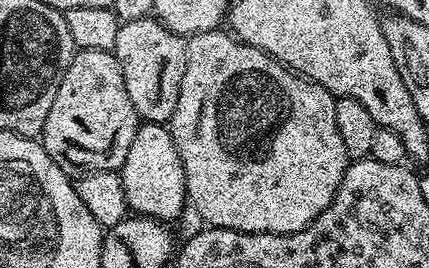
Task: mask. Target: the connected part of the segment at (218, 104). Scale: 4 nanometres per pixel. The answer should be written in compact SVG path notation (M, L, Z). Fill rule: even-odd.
M224 28L209 29L206 33L195 33L187 41L187 71L183 71L183 83L179 87L179 103L175 103L173 117L167 122L169 134L173 137L183 163L185 195L191 209L202 217L206 226L214 229L230 229L240 233L298 233L312 223L316 217L335 199L339 183L343 179L350 158L343 139L339 136L339 123L335 123L337 98L327 87L310 81L307 77L276 61L271 55L243 43Z

